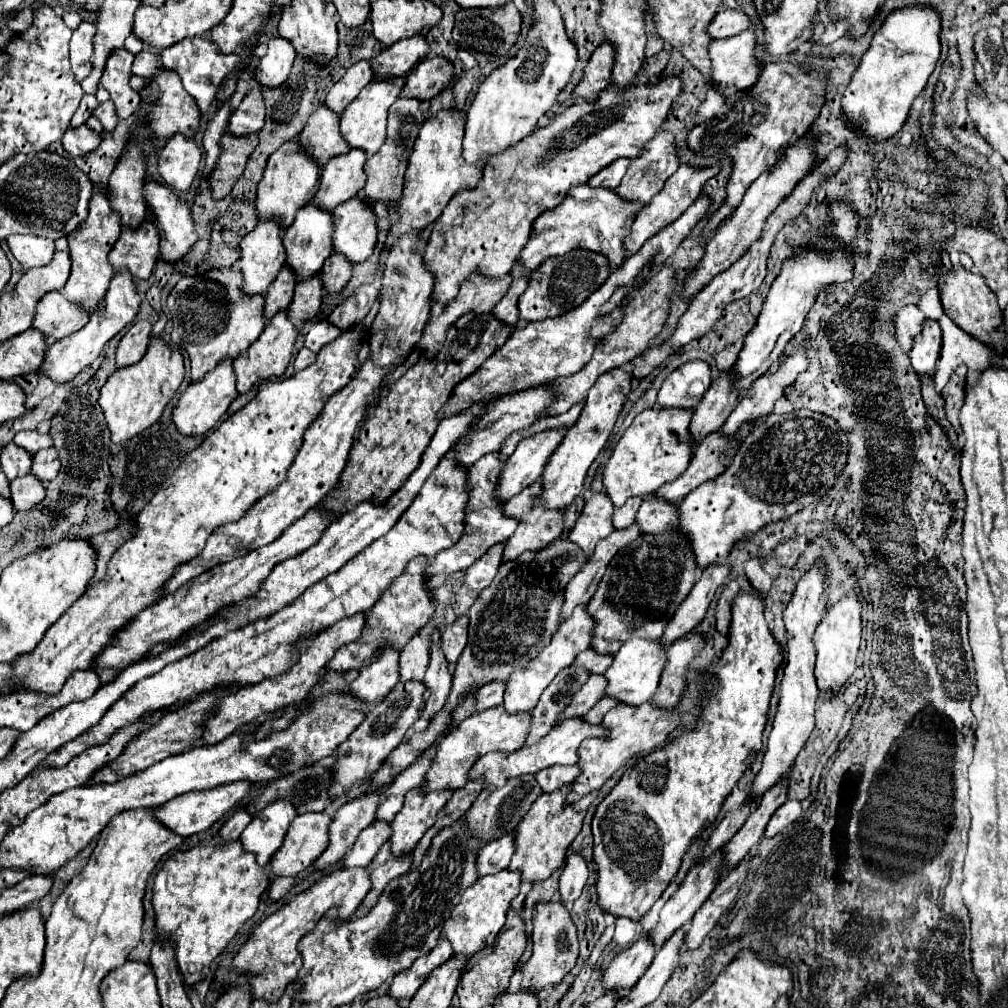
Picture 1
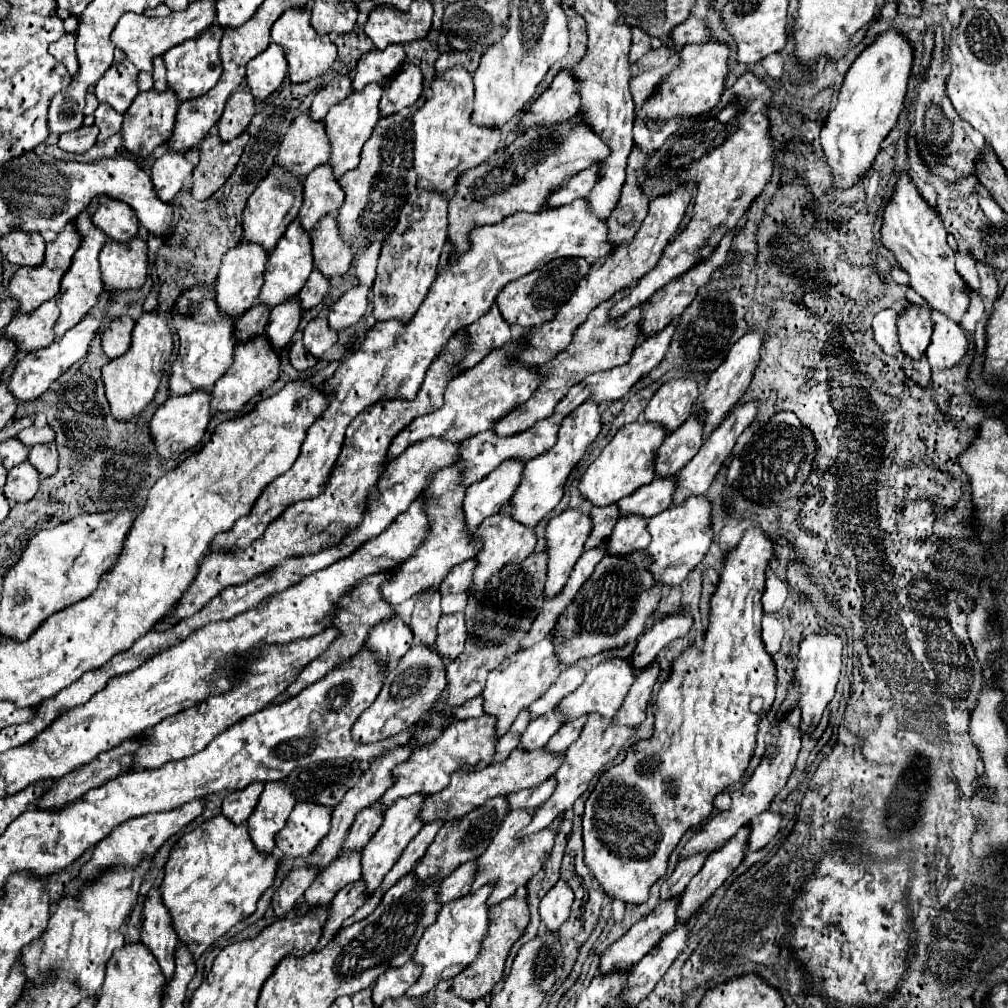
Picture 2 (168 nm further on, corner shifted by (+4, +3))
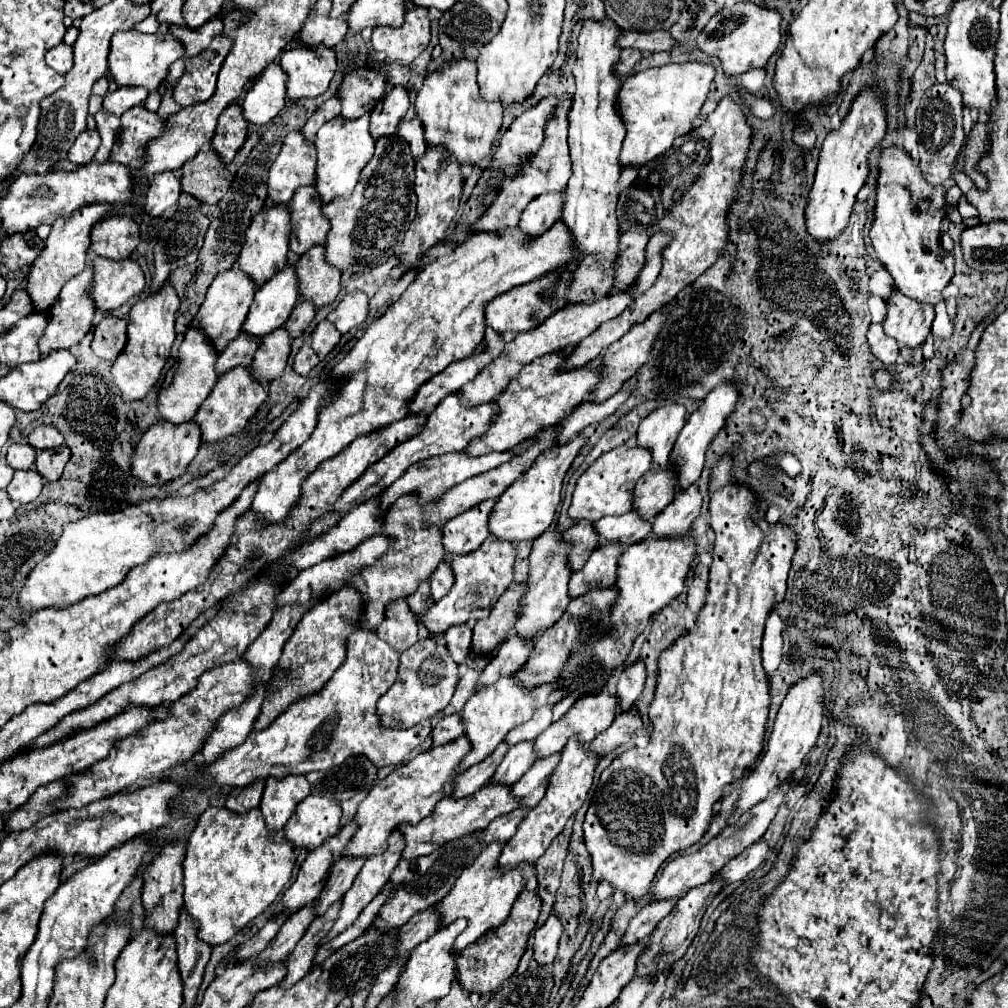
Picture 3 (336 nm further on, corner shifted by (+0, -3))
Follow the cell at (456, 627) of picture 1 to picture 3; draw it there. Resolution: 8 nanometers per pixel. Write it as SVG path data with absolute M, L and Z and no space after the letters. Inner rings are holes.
M467 624L453 626L445 632L445 640L447 640L447 650L451 652L453 660L461 664L471 652L471 628Z

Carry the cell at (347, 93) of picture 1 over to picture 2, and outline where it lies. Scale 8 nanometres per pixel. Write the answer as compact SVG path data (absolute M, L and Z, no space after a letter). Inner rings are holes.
M343 74L343 76L335 76L327 86L323 86L317 96L313 98L311 104L311 116L317 120L323 120L327 110L341 102L343 98L347 98L353 92L353 74Z

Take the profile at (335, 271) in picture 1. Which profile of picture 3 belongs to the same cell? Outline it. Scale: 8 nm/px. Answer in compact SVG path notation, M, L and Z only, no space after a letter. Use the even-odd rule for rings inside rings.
M297 302L297 306L293 308L289 320L283 324L283 328L289 332L291 338L297 338L299 334L303 334L307 330L307 326L311 324L315 316L315 306L307 304L307 302Z

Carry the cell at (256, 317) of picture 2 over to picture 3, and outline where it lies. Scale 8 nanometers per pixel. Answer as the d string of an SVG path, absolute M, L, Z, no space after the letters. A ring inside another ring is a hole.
M237 336L235 340L231 340L231 344L219 354L217 362L215 362L215 372L217 376L223 376L225 372L229 372L231 368L237 366L249 366L255 354L259 340L247 340L247 336Z

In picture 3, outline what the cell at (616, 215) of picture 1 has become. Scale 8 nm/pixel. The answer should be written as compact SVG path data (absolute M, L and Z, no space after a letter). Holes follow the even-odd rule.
M543 194L523 210L519 220L521 232L527 238L539 236L539 240L527 244L519 236L519 228L505 234L473 234L449 256L437 258L421 270L401 298L365 330L363 338L331 370L329 378L341 382L341 392L323 406L309 440L261 478L253 500L255 512L271 514L271 520L283 520L283 514L299 502L301 484L315 470L315 464L337 456L357 436L405 418L407 404L421 384L443 372L451 362L473 354L485 334L485 306L489 300L573 260L577 248L567 226L557 222L559 212L561 194Z

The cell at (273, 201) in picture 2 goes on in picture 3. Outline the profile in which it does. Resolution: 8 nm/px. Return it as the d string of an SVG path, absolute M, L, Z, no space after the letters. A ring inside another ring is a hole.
M259 212L251 222L251 228L245 232L245 244L239 254L239 268L255 282L255 286L263 286L267 280L275 276L275 272L283 270L289 262L289 234L291 224L285 212Z

